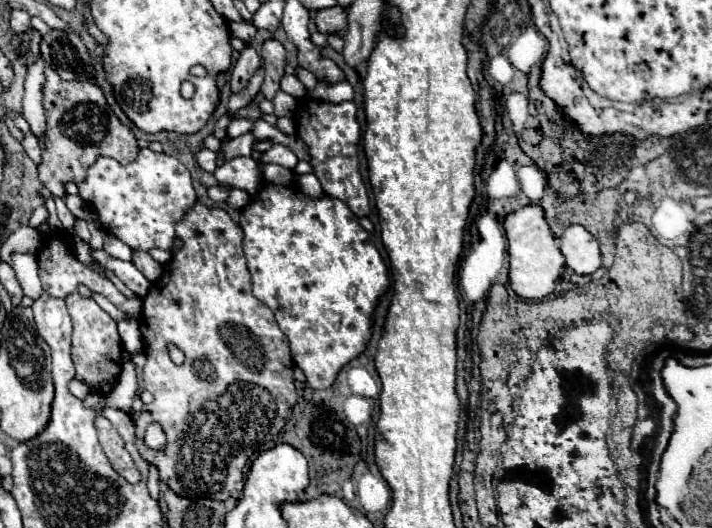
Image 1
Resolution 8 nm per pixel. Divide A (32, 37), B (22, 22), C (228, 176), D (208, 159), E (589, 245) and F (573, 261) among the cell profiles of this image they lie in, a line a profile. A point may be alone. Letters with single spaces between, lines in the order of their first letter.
A
B
C
D
E F

